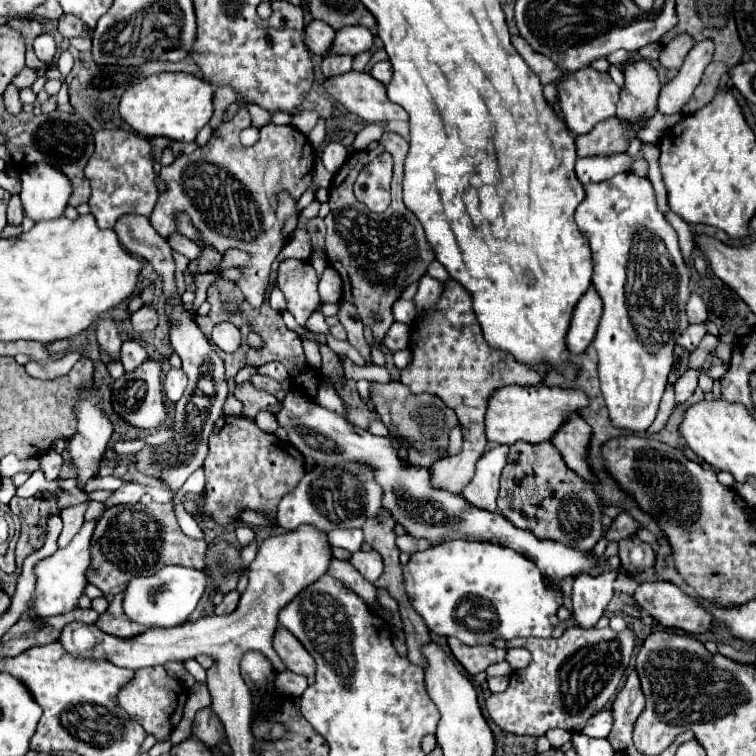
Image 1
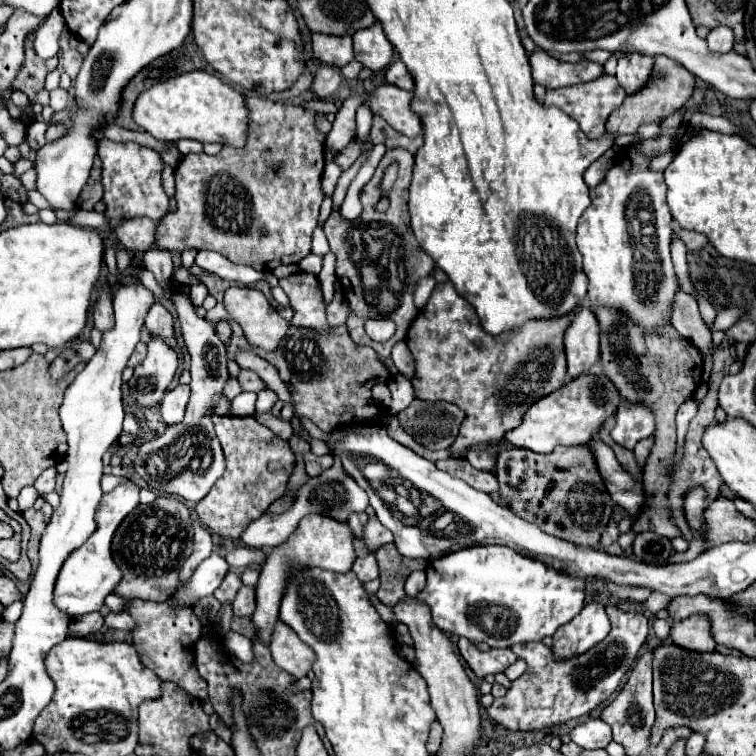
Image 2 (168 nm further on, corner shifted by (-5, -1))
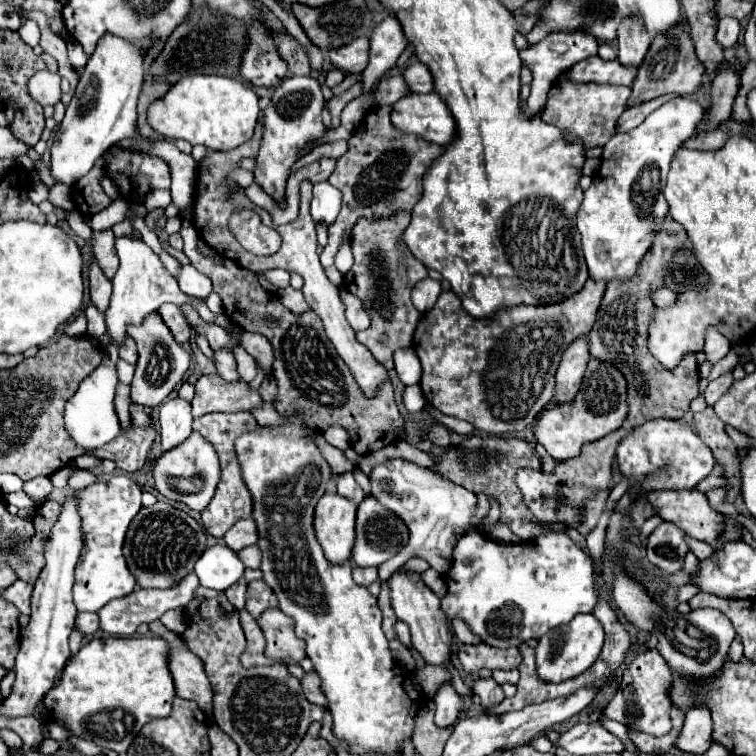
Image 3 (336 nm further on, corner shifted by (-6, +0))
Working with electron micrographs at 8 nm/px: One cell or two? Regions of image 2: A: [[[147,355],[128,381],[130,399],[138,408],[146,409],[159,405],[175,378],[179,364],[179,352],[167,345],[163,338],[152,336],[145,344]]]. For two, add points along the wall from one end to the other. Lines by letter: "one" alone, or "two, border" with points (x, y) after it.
A: one

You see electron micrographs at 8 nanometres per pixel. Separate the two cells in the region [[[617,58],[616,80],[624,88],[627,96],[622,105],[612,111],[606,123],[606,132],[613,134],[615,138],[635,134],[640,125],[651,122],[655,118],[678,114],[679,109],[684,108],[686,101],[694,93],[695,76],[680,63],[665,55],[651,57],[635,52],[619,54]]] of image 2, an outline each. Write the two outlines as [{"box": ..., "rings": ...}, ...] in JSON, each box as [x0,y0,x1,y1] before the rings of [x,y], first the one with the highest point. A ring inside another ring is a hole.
[{"box":[615,53,654,95],"rings":[[[623,53],[617,56],[618,67],[615,76],[627,95],[644,87],[652,74],[654,57],[641,53]]]},{"box":[606,55,694,138],"rings":[[[658,55],[654,57],[654,65],[650,78],[645,82],[644,87],[636,93],[631,93],[624,98],[622,105],[609,116],[606,123],[606,132],[613,134],[615,138],[621,135],[635,134],[640,125],[651,122],[655,118],[662,116],[673,116],[678,114],[679,109],[684,108],[686,101],[694,93],[694,78],[680,63],[666,57]]]}]

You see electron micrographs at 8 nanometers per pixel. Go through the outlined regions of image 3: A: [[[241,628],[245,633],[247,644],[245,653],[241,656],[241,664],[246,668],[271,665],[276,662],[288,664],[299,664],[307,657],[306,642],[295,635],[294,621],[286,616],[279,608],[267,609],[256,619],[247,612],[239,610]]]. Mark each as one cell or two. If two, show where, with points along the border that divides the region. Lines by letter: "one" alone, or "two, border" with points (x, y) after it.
A: two, border (256, 618), (256, 623), (264, 636), (265, 645), (263, 652), (270, 659), (277, 661)

